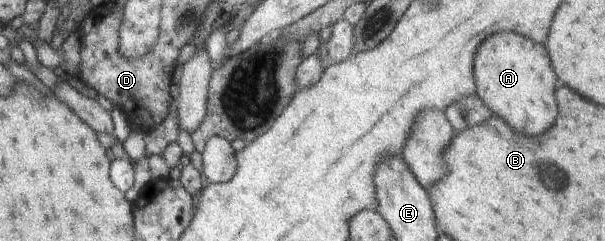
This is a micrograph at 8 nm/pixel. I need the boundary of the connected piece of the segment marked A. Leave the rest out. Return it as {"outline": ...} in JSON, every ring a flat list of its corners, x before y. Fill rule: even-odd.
{"outline":[[498,32,478,48,474,60,474,78,476,94,482,98,482,102,516,132,524,130,534,134,552,126,558,114,554,100,556,76,544,46,534,44,516,32]]}

